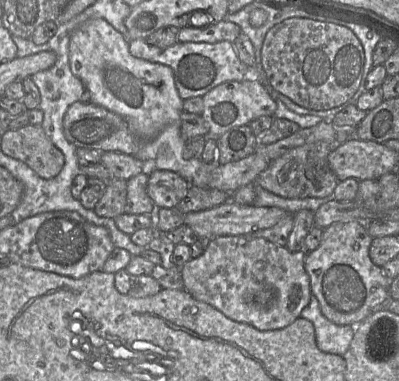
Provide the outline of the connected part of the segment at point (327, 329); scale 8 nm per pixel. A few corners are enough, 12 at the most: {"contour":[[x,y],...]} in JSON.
{"contour":[[313,294],[300,317],[313,324],[321,351],[341,356],[355,326],[336,325]]}

